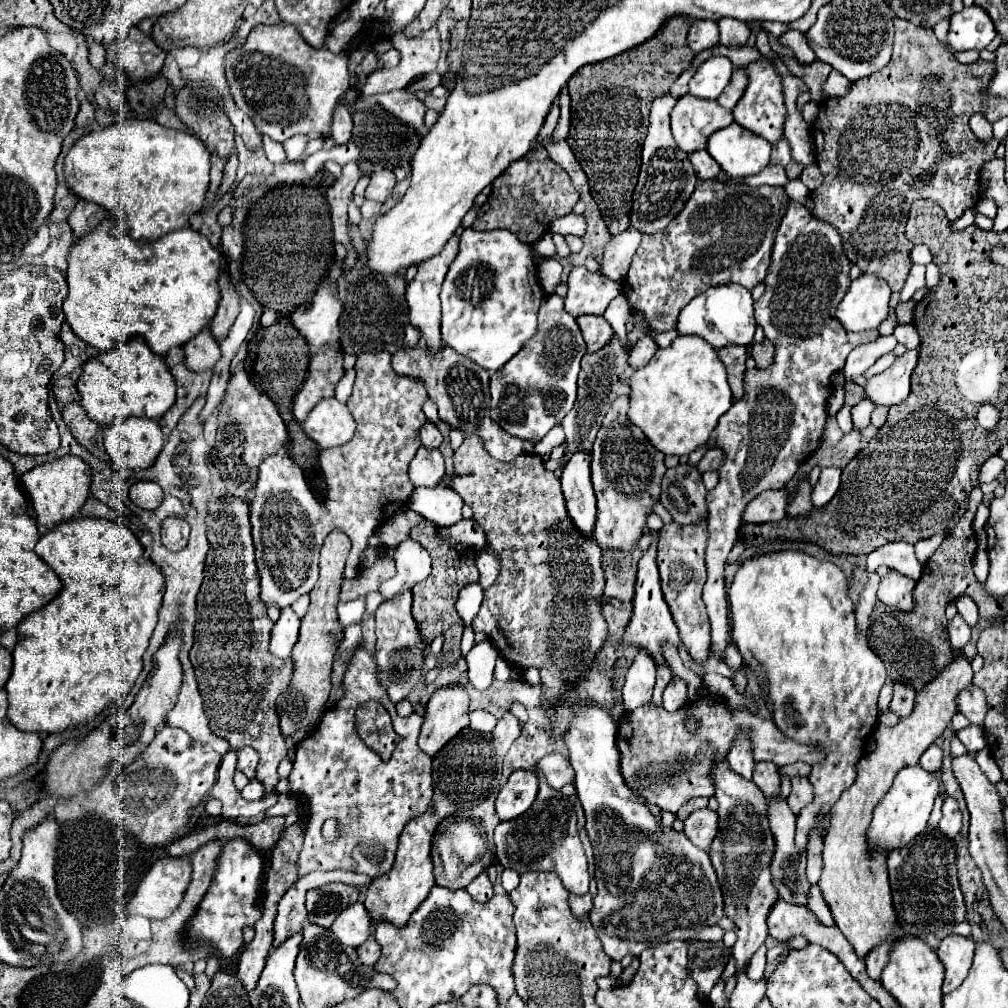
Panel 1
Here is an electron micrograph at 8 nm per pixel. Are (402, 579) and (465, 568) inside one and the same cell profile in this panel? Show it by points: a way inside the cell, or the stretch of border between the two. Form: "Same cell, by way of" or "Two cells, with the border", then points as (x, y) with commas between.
Two cells, with the border (410, 537), (424, 545), (429, 551), (432, 560), (432, 570), (429, 577), (415, 584), (413, 589), (410, 589)

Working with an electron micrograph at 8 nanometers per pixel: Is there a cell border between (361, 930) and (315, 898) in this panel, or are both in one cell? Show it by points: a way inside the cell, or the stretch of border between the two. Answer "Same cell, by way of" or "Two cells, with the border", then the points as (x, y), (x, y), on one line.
Two cells, with the border (330, 929), (336, 915), (339, 915), (351, 904), (356, 904), (362, 900)

